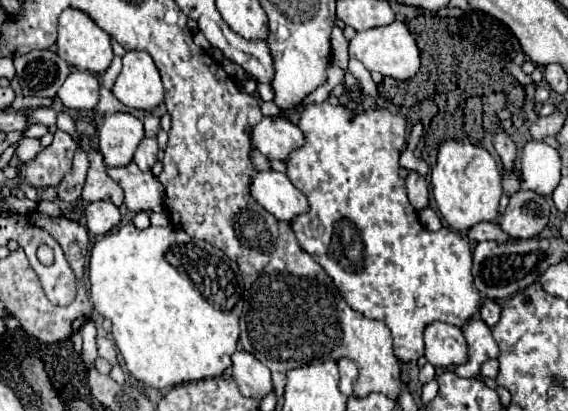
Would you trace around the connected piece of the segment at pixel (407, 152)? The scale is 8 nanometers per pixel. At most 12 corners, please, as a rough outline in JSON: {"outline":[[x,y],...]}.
{"outline":[[406,147],[400,155],[400,167],[416,171],[428,173],[424,159],[414,155],[412,147]]}

